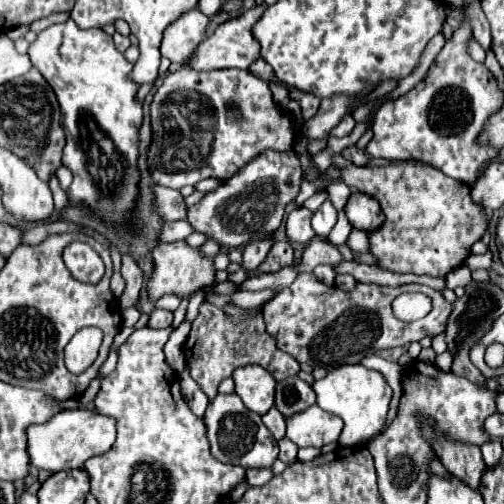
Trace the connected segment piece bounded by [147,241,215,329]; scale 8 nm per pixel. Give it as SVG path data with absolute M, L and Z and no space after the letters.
M175 241L175 243L167 243L167 245L159 245L153 249L151 253L153 257L153 271L149 275L147 281L147 299L149 301L157 301L163 295L177 295L181 299L181 304L174 311L172 328L177 328L185 319L185 313L189 304L189 299L201 291L207 289L209 285L213 285L213 277L215 277L215 269L213 269L213 259L203 257L197 249L189 247L185 241Z

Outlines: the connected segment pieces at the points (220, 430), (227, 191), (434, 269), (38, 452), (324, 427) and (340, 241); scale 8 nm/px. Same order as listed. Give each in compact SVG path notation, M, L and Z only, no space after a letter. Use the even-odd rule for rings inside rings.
M217 395L213 401L209 401L209 407L205 411L205 427L207 437L211 443L211 453L215 459L231 465L241 465L245 469L249 467L271 467L277 459L279 447L275 447L275 439L271 437L269 429L263 425L261 415L251 413L243 401L239 401L239 395Z
M267 149L215 191L205 193L199 203L191 205L185 217L187 223L193 231L207 235L225 249L237 249L251 241L271 237L285 217L285 207L297 197L303 183L305 171L301 163L293 163L293 159L297 159L295 151L279 153Z
M335 155L333 165L341 167L343 181L353 191L363 191L377 199L387 217L383 227L369 235L371 253L379 259L379 267L383 269L445 277L465 263L471 245L485 233L487 215L471 201L471 189L433 167L401 163L369 169L357 167L341 155Z
M89 409L61 411L43 425L27 427L27 453L31 465L51 473L65 469L79 469L89 457L101 455L107 449L111 449L113 443L115 443L115 421Z
M317 405L287 419L287 437L297 447L323 447L335 443L341 435L343 421Z
M339 211L339 221L337 221L337 225L333 227L333 231L329 233L327 239L329 239L333 245L345 245L351 229L353 229L353 225L349 223L345 211Z

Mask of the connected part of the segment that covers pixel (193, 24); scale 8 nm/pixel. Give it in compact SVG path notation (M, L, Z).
M189 9L187 13L183 13L165 29L161 41L161 55L173 63L187 65L205 35L207 23L209 17L199 9Z

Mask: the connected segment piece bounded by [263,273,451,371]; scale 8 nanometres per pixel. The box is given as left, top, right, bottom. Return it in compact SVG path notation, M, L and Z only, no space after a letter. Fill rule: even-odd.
M301 273L291 287L277 293L263 307L267 333L275 337L279 349L295 357L299 363L323 367L327 371L347 363L361 363L365 357L371 355L371 347L393 349L399 345L421 341L423 337L435 337L445 331L445 321L449 313L451 305L443 299L443 295L425 285L381 287L371 283L357 283L351 291L341 291L335 285L325 285L313 273ZM409 291L425 293L433 303L431 313L417 323L403 323L391 311L391 301L397 295Z

